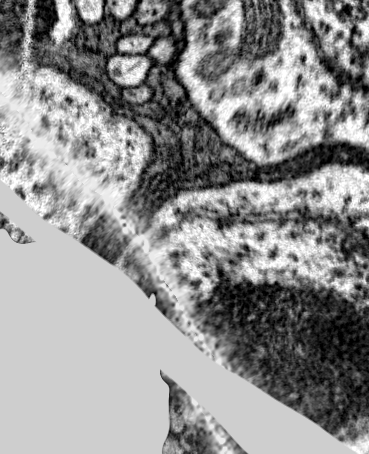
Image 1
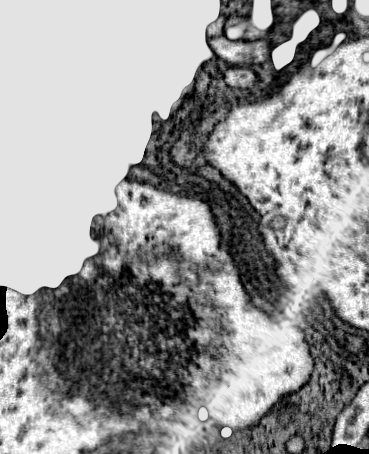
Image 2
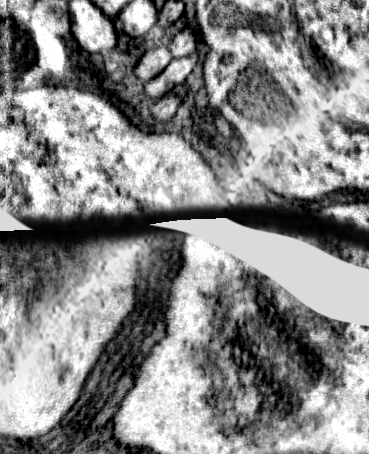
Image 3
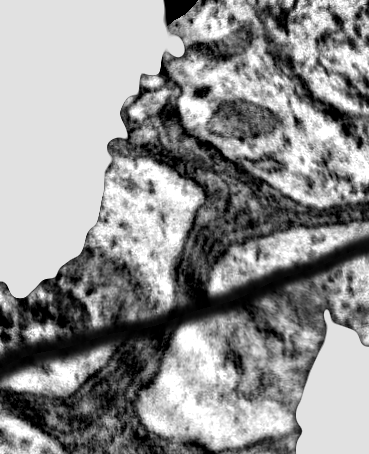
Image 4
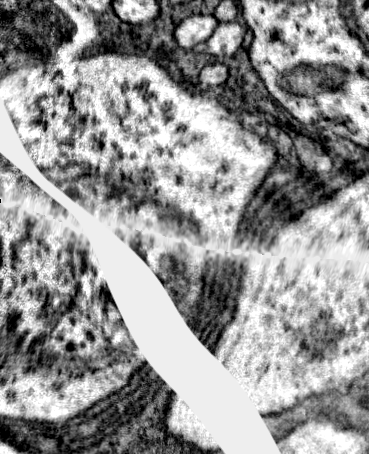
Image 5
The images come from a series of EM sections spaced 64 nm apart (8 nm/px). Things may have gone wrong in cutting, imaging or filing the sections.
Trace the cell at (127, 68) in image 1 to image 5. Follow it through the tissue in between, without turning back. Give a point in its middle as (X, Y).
(225, 41)

